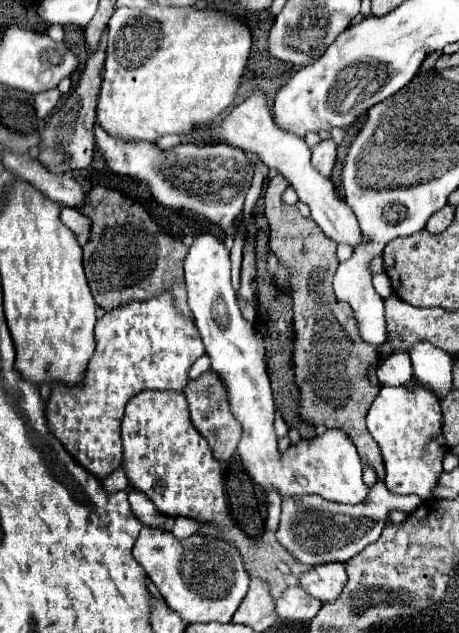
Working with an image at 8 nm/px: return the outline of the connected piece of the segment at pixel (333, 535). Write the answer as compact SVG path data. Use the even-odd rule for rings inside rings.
M377 482L369 498L361 504L337 504L323 500L321 496L297 496L283 500L281 508L281 524L277 530L277 540L303 564L319 566L327 562L347 562L365 546L377 542L383 528L389 522L389 514L393 510L401 510L411 514L421 504L419 496L397 496L391 494L383 482Z

